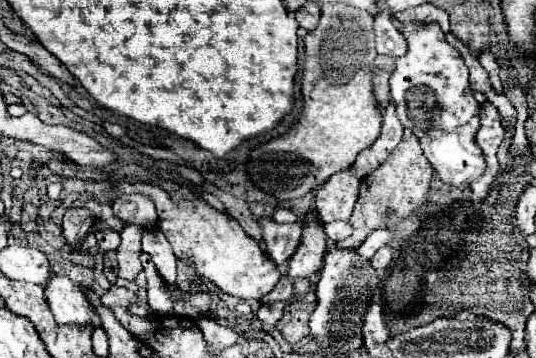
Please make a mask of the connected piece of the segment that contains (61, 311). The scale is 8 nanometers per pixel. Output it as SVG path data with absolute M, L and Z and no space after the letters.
M55 273L49 277L45 285L45 299L59 325L91 323L93 307L89 305L81 287L75 285L65 273Z

